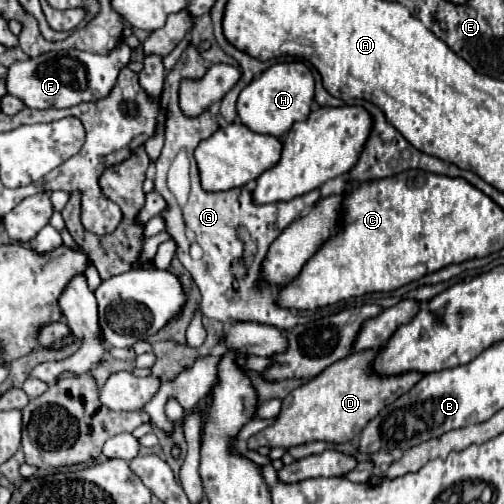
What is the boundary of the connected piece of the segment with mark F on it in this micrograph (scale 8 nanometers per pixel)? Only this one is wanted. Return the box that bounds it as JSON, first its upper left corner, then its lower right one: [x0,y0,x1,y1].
[5,43,131,109]

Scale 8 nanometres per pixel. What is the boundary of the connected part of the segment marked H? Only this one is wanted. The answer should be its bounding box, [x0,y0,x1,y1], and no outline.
[237,61,315,137]

